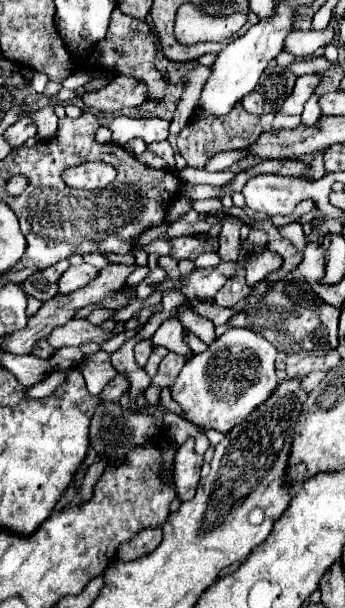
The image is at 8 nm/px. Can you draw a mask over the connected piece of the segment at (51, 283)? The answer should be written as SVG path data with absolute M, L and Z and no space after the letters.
M62 260L62 262L46 268L46 270L40 270L40 272L36 272L36 274L32 274L32 276L22 284L24 292L30 294L30 296L34 296L34 298L38 298L38 300L42 300L42 302L50 300L52 296L56 296L56 292L58 292L58 280L60 280L62 272L64 272L68 266L70 266L70 264L68 264L66 260Z

